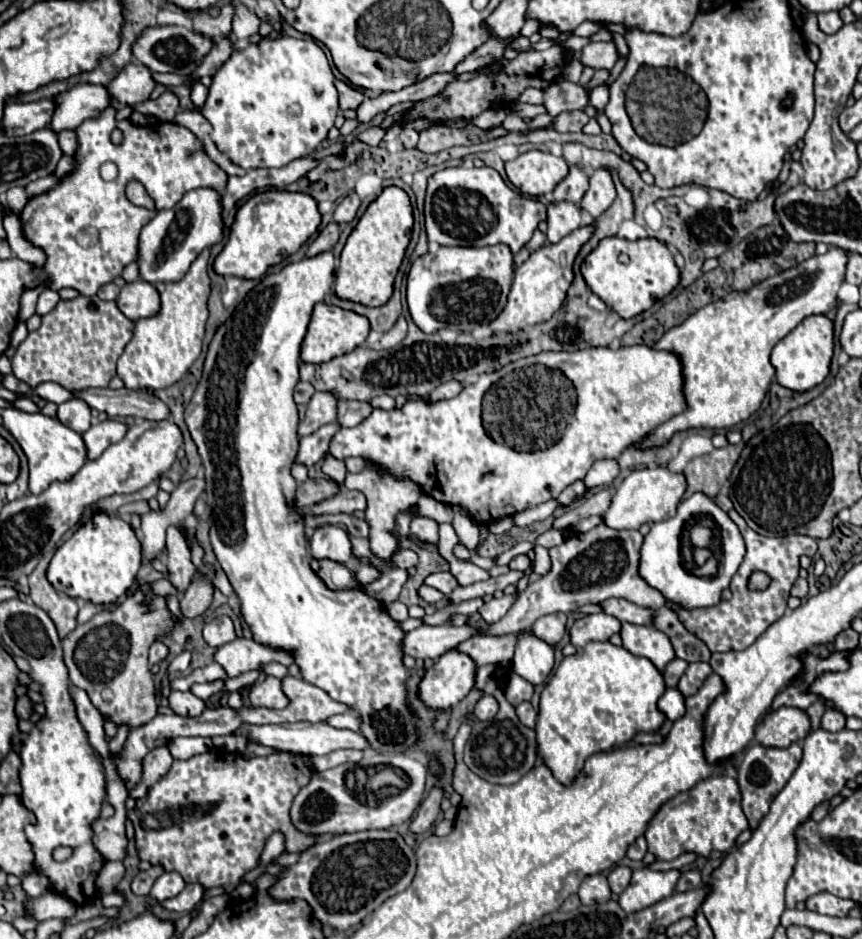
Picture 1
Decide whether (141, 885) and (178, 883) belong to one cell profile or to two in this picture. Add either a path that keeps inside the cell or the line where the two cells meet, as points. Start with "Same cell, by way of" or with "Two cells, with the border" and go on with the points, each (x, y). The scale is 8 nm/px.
Two cells, with the border (149, 896), (150, 891), (152, 890), (154, 883), (156, 882), (156, 879), (158, 879), (158, 877), (160, 877), (160, 875), (163, 875), (165, 872)

